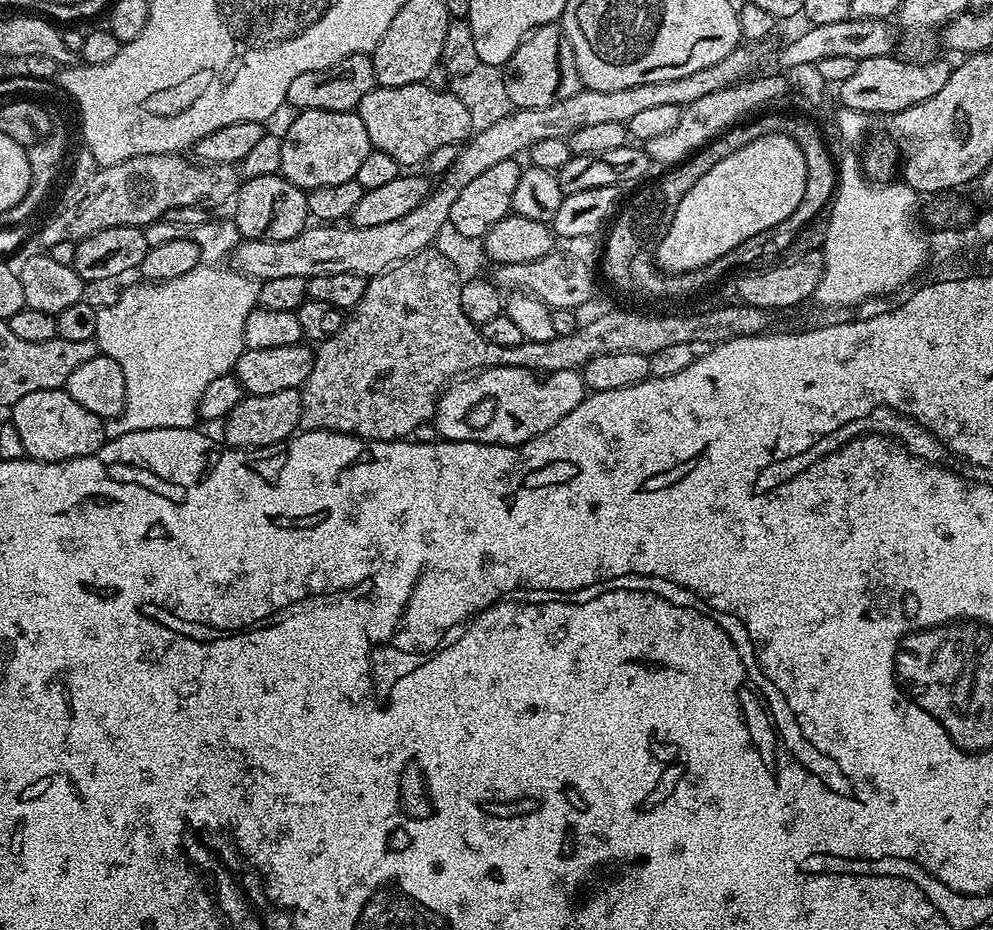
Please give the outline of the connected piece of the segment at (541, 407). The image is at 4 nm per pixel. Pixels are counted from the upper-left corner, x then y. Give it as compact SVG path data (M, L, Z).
M486 368L467 378L457 379L440 393L436 404L434 425L446 440L473 440L479 444L510 444L519 446L530 438L550 430L586 395L584 378L579 371L558 370L547 374L537 374L528 368Z

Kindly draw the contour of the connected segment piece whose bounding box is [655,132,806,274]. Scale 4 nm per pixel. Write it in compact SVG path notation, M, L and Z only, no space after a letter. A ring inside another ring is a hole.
M771 132L762 138L726 154L678 202L674 222L666 230L655 250L655 263L665 273L687 273L714 262L734 250L754 234L778 226L800 208L806 190L806 158L794 138Z

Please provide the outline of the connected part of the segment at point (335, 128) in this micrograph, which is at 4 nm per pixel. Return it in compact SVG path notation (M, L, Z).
M300 110L295 115L292 125L282 132L279 175L305 190L354 180L366 154L374 151L359 111Z

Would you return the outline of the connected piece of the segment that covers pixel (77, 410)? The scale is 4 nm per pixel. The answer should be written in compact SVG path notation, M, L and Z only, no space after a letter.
M63 387L54 390L34 390L17 404L11 405L10 422L22 438L24 455L30 460L58 462L94 454L106 442L105 421L98 414L90 414Z

